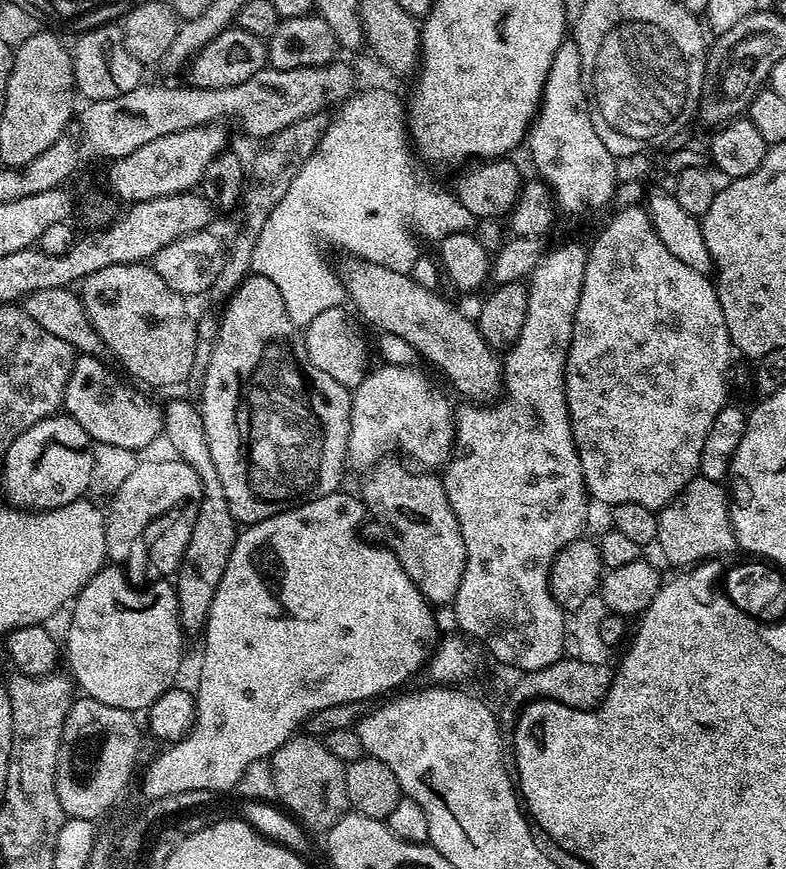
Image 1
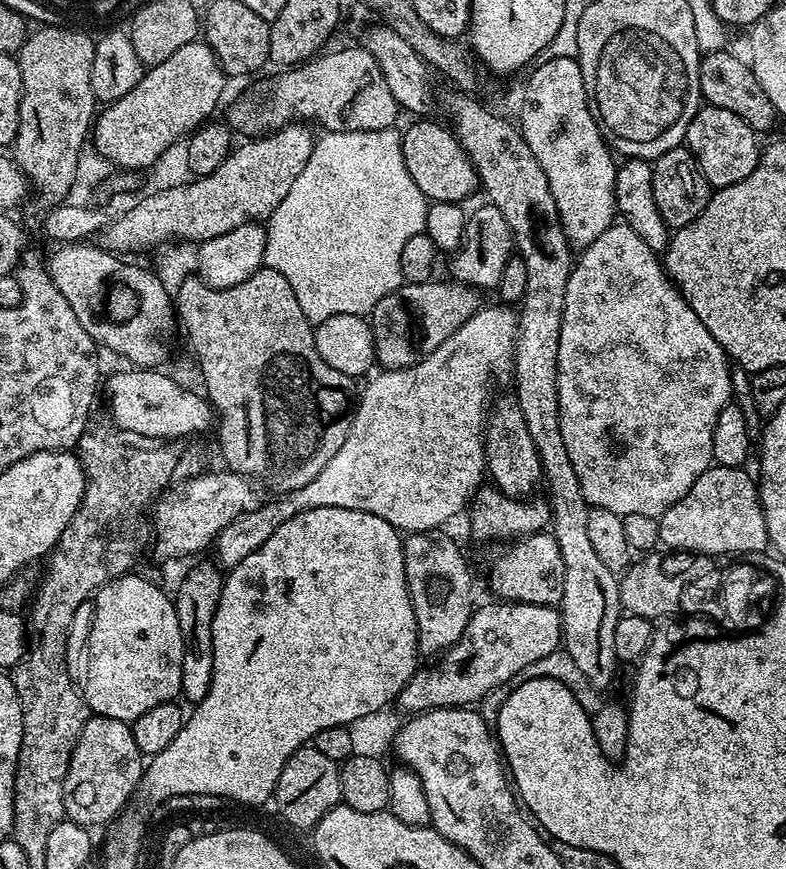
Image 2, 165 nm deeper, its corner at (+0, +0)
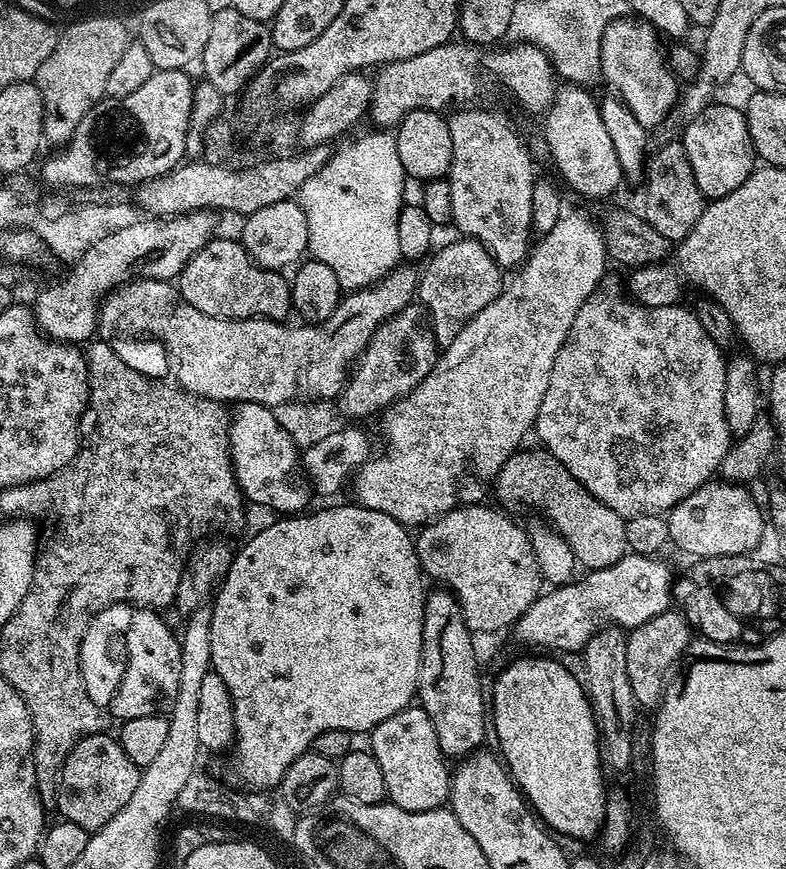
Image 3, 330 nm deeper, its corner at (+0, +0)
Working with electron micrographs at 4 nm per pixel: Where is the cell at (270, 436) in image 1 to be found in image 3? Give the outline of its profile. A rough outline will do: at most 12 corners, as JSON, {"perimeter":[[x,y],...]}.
{"perimeter":[[239,239],[209,240],[178,277],[202,314],[283,321],[287,279]]}

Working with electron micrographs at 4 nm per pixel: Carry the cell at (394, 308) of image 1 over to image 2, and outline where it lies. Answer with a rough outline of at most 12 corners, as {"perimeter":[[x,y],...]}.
{"perimeter":[[504,396],[484,425],[486,472],[505,496],[541,487],[534,438]]}

